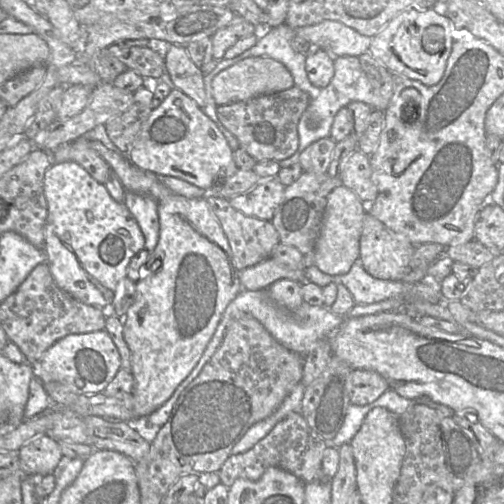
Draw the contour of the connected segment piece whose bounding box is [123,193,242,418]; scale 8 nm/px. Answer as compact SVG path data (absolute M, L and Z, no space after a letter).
M171 193L157 201L157 211L160 226L158 243L153 251L150 252L149 259L145 265L145 273L136 282L134 301L123 318L123 336L131 353L131 374L134 379L134 411L137 418L147 418L162 406L172 396L180 383L191 373L211 340L225 309L242 289L239 278L240 271L234 265L232 250L227 237L205 198L186 198L182 195Z

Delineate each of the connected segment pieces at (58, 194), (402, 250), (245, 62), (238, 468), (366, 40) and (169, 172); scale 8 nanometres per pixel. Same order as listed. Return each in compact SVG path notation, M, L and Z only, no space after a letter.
M74 161L54 162L44 175L47 218L44 226L44 253L56 285L75 299L100 309L111 305L117 284L127 278L133 256L145 249L144 235L129 209L115 201L104 184L96 181Z
M366 213L360 236L360 253L364 269L374 278L401 281L410 270L410 262L416 245L406 236L389 229L377 218Z
M266 54L251 56L233 64L219 72L212 81L213 97L218 106L287 90L294 85L288 67L281 60Z
M290 413L250 450L241 454L231 454L218 471L220 483L230 487L238 478L256 481L268 468L277 467L306 484L317 480L326 448L326 442L312 432L300 413Z
M335 20L302 27L304 38L313 47L326 50L334 58L341 55L360 56L370 48L374 38L373 35L358 32Z
M175 87L163 101L155 103L133 141L128 158L142 170L179 178L205 191L238 170L234 151L217 124Z

